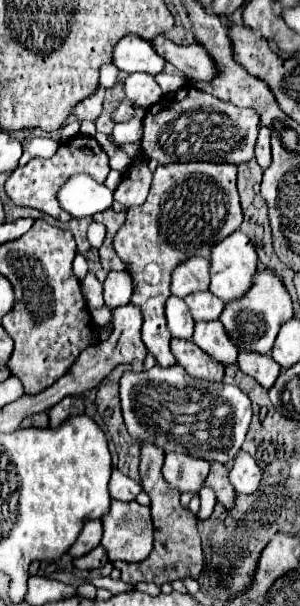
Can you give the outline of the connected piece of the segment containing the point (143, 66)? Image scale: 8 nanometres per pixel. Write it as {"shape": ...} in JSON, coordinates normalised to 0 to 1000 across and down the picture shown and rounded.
{"shape":[[[423,56],[397,66],[377,86],[377,106],[410,119],[497,119],[530,122],[550,112],[543,92],[530,92],[510,73],[450,56]]]}

